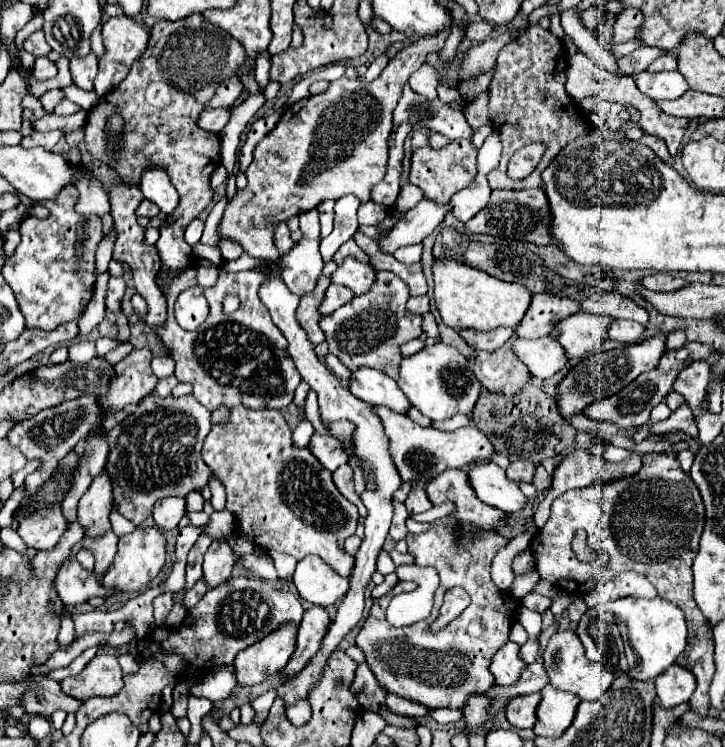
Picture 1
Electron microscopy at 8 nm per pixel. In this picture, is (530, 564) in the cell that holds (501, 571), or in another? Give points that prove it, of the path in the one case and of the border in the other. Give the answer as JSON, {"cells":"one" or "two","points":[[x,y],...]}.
{"cells":"two","points":[[515,575],[515,572],[512,567],[513,560],[516,558],[516,555],[518,555],[518,553],[521,553],[523,550],[531,548]]}

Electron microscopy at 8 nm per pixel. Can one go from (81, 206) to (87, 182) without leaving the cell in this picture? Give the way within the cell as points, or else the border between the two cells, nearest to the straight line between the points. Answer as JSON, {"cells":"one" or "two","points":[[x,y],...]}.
{"cells":"one","points":[[85,194]]}

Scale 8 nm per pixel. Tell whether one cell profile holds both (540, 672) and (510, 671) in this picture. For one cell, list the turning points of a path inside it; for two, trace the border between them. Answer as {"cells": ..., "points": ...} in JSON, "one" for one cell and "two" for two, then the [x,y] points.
{"cells":"two","points":[[493,686],[505,687],[514,685],[514,683],[516,683],[516,681],[518,681],[518,679],[520,678],[522,671],[527,666]]}

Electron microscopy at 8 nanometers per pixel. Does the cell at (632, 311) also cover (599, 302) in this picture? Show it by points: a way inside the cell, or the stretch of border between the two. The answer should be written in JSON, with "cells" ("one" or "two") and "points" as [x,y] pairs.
{"cells":"one","points":[[616,312]]}

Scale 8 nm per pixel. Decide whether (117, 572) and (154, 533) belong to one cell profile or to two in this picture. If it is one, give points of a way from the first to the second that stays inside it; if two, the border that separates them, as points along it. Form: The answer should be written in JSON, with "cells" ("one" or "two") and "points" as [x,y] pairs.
{"cells":"one","points":[[145,553]]}

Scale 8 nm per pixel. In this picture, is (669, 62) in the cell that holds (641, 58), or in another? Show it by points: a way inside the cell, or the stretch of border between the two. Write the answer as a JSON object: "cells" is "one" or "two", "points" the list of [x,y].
{"cells":"two","points":[[647,70],[652,61],[655,61],[656,59],[664,57],[666,55],[671,55],[672,53]]}

